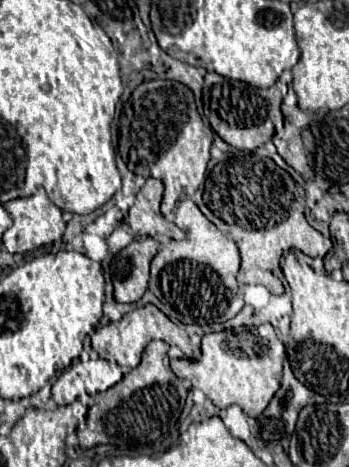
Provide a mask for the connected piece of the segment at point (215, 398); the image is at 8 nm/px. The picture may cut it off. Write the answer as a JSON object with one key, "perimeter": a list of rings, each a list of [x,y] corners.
{"perimeter":[[[265,323],[251,329],[235,329],[229,331],[229,335],[225,331],[207,333],[203,335],[201,351],[203,355],[199,361],[171,359],[173,373],[201,389],[217,409],[239,405],[249,417],[259,417],[281,387],[285,347],[275,335],[273,327]]]}

